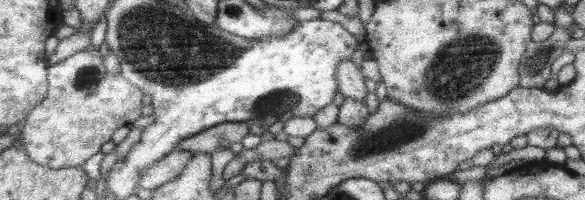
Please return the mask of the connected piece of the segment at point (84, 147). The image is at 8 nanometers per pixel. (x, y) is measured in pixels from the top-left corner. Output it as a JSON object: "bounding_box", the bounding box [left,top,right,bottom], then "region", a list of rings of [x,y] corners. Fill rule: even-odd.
{"bounding_box":[22,47,144,169],"region":[[[90,47],[49,68],[51,91],[48,98],[39,104],[27,119],[22,128],[24,144],[30,156],[44,166],[61,169],[80,167],[92,156],[102,152],[102,146],[114,140],[114,134],[123,126],[130,126],[142,117],[144,94],[142,88],[132,84],[123,73],[112,75],[106,69],[99,47]]]}

